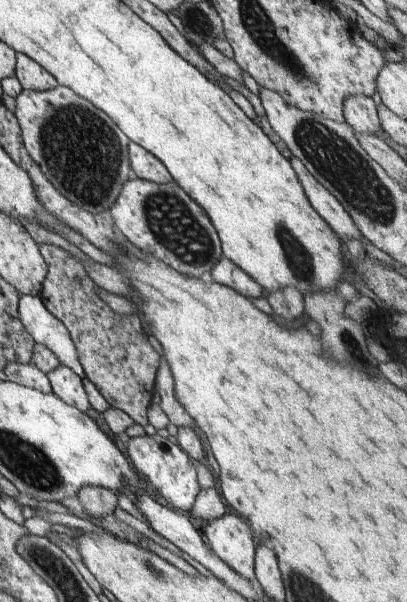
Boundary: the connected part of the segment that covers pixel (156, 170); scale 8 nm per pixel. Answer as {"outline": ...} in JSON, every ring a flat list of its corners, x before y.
{"outline":[[135,142,129,144,129,158,131,158,132,176,156,184,171,182,171,174,167,172,167,168,155,156,151,156,151,152,139,148,139,144]]}

